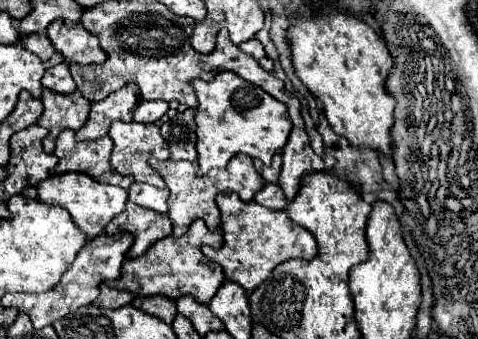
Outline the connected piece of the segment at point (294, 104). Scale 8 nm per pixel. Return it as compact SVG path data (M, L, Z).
M222 28L218 32L218 40L216 40L214 52L204 56L204 68L212 70L212 72L220 72L220 70L236 72L244 80L248 80L248 82L260 86L262 90L266 90L276 100L284 102L288 106L288 114L290 114L292 126L304 126L304 120L300 116L298 98L294 94L288 94L284 84L276 76L272 76L270 72L262 70L260 64L252 56L244 54L238 46L234 46L232 40L228 38L228 30Z

